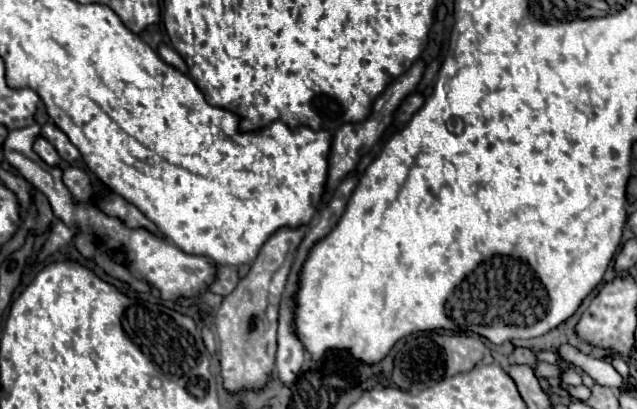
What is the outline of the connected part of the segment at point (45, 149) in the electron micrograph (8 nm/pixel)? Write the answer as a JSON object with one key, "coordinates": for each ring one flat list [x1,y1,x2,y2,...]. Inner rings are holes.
{"coordinates":[[36,137,36,141,34,141,34,151,36,151,48,165,58,165,58,163,60,163,60,157,58,157,54,145,52,145,48,139,44,139,44,137]]}

